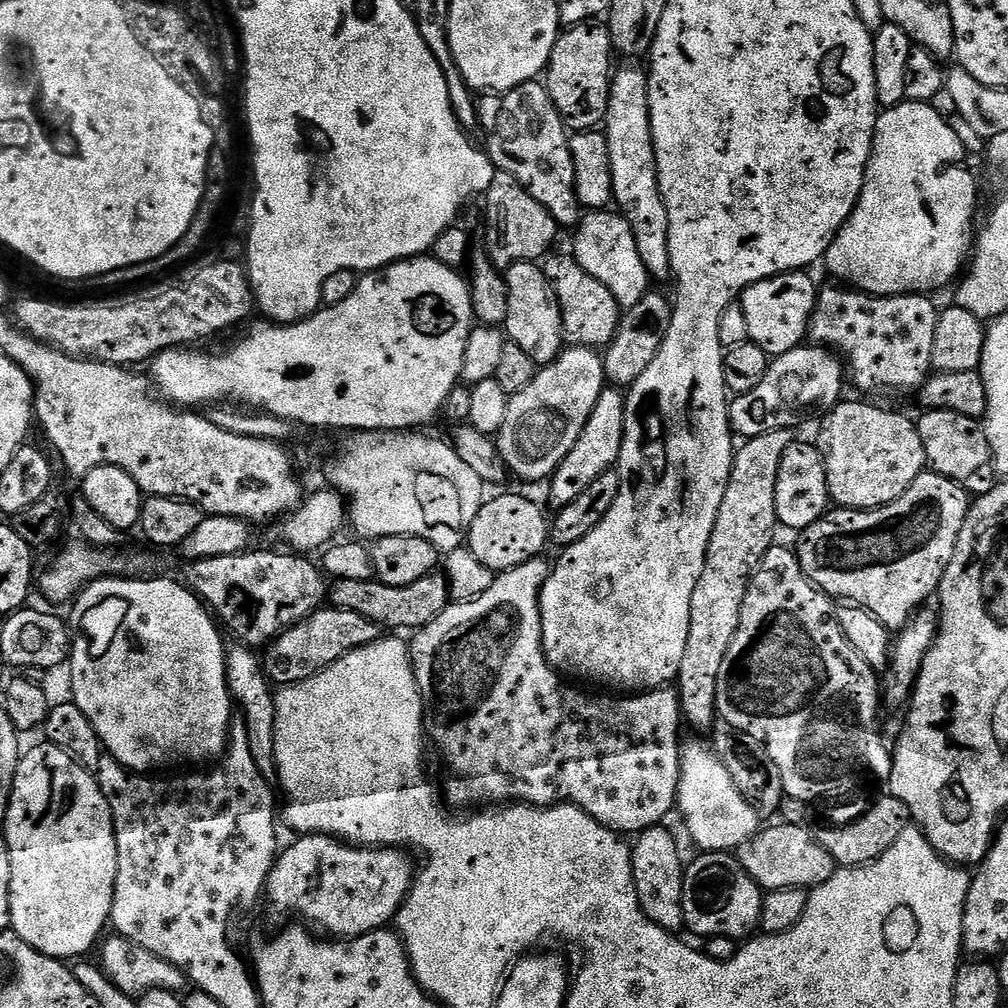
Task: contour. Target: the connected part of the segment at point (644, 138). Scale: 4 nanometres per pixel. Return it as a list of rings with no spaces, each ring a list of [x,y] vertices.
[[[615,69],[602,131],[610,150],[612,199],[615,207],[630,222],[630,230],[634,230],[634,242],[638,242],[638,254],[642,257],[642,266],[646,266],[649,277],[653,281],[669,279],[672,276],[672,263],[668,215],[658,186],[656,147],[650,126],[648,72],[645,69]]]

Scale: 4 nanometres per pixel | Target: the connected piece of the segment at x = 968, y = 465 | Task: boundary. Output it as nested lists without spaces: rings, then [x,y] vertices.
[[[948,408],[946,410],[928,410],[923,414],[925,416],[919,417],[916,429],[922,438],[922,446],[926,450],[926,458],[928,459],[927,467],[931,471],[957,482],[969,482],[968,480],[974,479],[984,467],[989,467],[992,459],[990,442],[986,438],[983,423],[977,417],[958,414]]]

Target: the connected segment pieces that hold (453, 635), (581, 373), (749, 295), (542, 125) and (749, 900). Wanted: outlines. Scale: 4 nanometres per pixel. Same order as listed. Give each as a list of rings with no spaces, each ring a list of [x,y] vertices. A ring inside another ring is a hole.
[[[537,558],[522,562],[508,572],[497,575],[494,586],[473,600],[449,603],[424,628],[415,633],[416,641],[411,641],[410,655],[412,669],[418,682],[418,690],[424,699],[426,732],[438,747],[444,751],[444,760],[456,777],[442,788],[447,803],[456,810],[472,810],[477,806],[504,806],[509,802],[530,804],[534,808],[551,808],[553,804],[571,802],[586,814],[590,814],[599,824],[605,824],[617,834],[639,834],[646,828],[657,827],[677,807],[676,795],[680,785],[680,694],[675,687],[654,688],[639,694],[608,694],[612,696],[587,696],[576,688],[563,684],[561,673],[549,664],[544,656],[542,642],[542,618],[540,617],[540,591],[550,571],[549,561]]]
[[[568,346],[555,362],[543,365],[526,390],[508,398],[506,422],[495,437],[505,469],[520,480],[547,481],[578,442],[605,386],[604,357],[595,348]]]
[[[807,271],[784,272],[744,289],[738,303],[746,314],[748,339],[762,346],[770,358],[786,354],[801,347],[808,336],[808,327],[816,309],[818,284],[808,277]]]
[[[543,83],[523,84],[503,93],[500,117],[496,129],[486,143],[486,151],[497,169],[514,174],[518,182],[534,198],[542,202],[546,210],[556,219],[557,225],[575,226],[582,219],[581,206],[576,197],[574,158],[570,154],[569,129],[564,126],[560,111],[554,106],[547,87]]]
[[[705,852],[687,865],[684,874],[684,923],[696,936],[730,936],[748,938],[757,931],[765,893],[746,874],[732,852]]]

